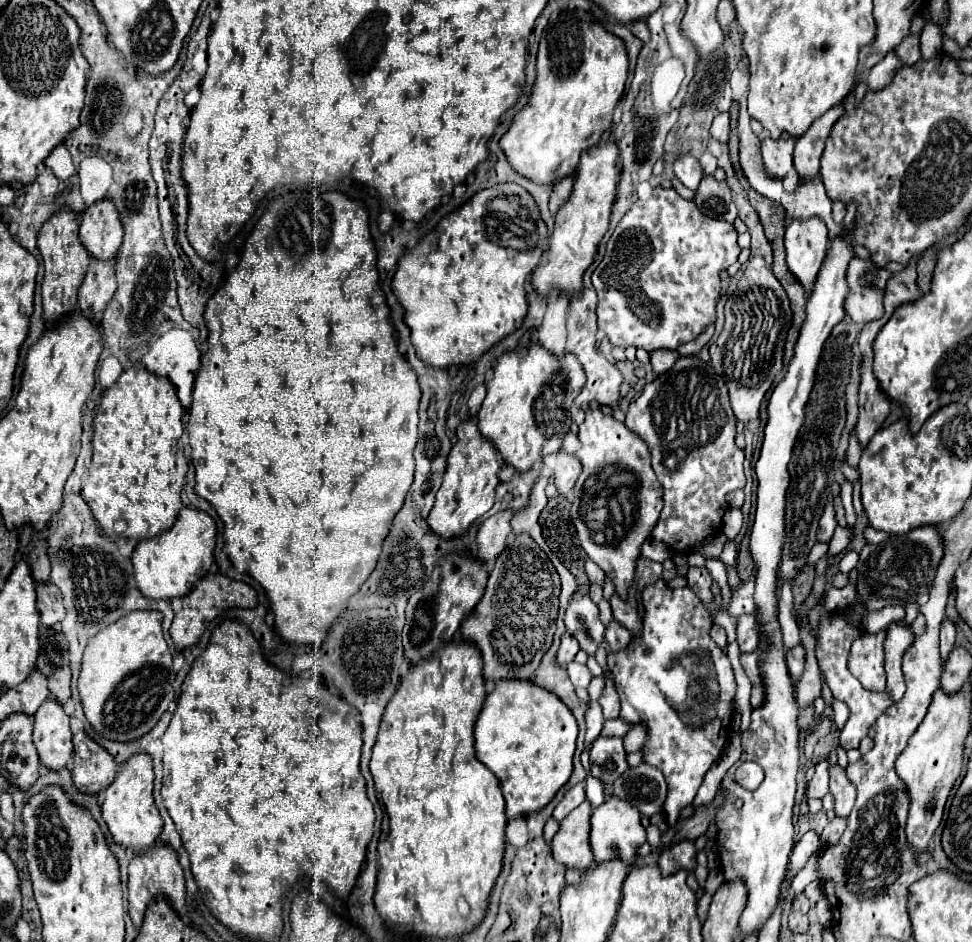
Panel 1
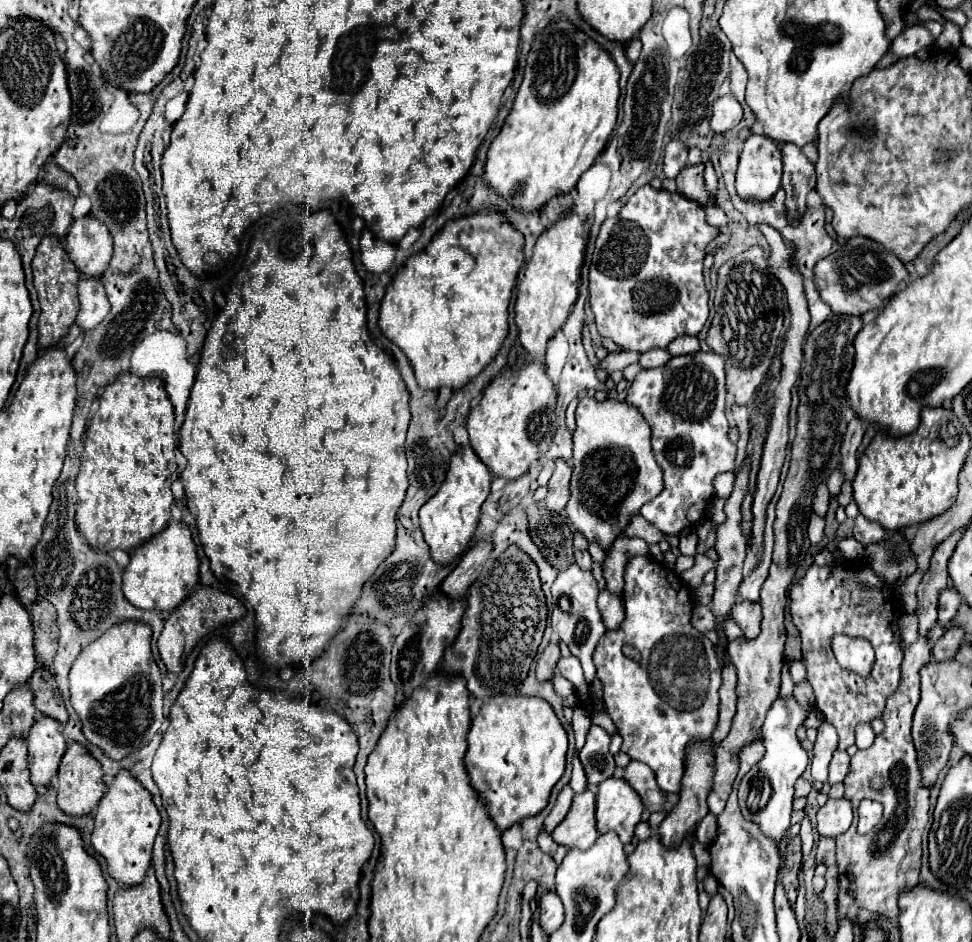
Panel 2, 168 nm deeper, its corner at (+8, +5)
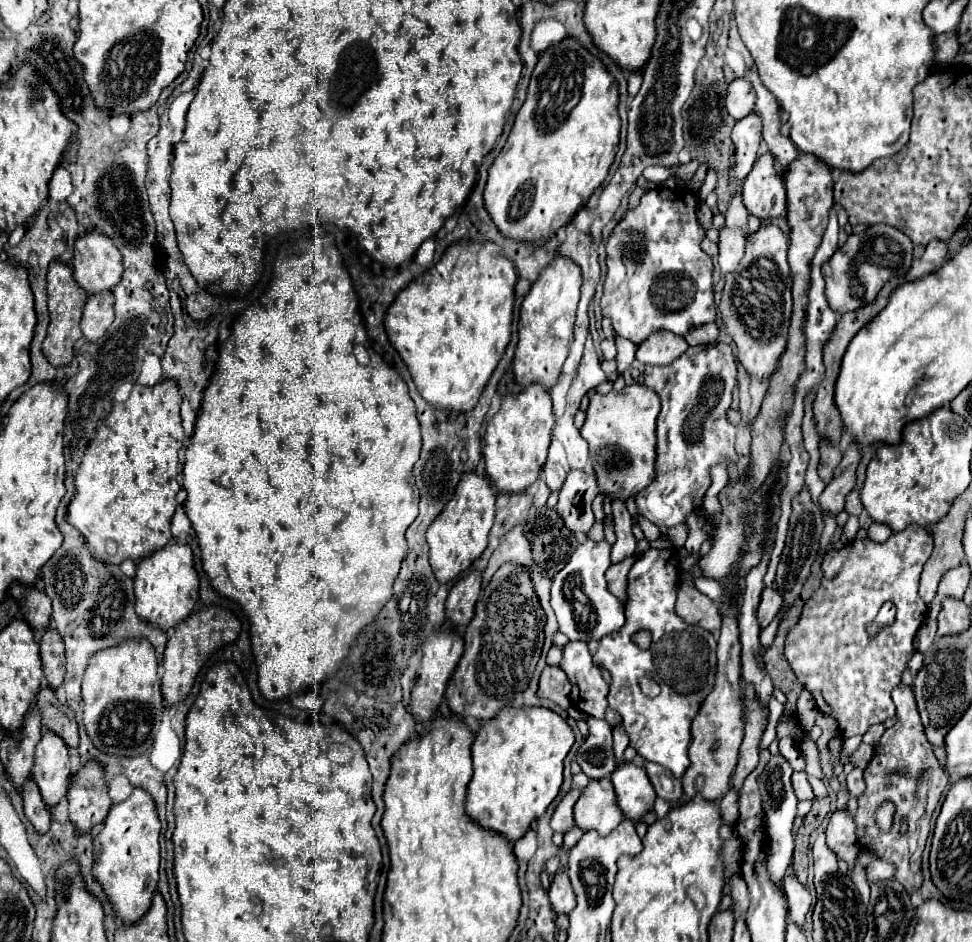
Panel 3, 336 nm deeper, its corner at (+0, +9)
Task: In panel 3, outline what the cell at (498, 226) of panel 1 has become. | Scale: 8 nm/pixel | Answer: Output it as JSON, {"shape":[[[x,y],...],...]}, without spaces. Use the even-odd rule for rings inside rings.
{"shape":[[[460,240],[448,246],[434,268],[426,270],[396,296],[384,320],[386,334],[390,344],[406,362],[418,392],[430,406],[450,412],[474,410],[488,378],[510,342],[516,280],[516,268],[508,258],[502,256],[500,248]]]}

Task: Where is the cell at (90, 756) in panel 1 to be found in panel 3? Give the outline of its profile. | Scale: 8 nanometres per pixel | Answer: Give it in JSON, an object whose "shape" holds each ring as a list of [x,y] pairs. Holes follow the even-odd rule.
{"shape":[[[88,762],[76,774],[72,774],[68,788],[68,814],[78,834],[92,832],[104,822],[112,800],[104,782],[104,768]]]}

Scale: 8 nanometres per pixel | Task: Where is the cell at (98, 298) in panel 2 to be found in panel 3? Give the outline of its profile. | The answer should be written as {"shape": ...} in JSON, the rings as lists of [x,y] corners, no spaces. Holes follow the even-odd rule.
{"shape":[[[102,292],[100,296],[90,296],[84,306],[84,316],[80,322],[82,336],[88,342],[96,342],[104,336],[114,320],[114,296],[112,292]]]}

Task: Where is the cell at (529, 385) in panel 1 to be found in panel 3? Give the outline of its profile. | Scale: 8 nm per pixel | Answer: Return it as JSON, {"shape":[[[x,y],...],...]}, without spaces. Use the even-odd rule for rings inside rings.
{"shape":[[[530,384],[518,396],[502,396],[500,412],[494,418],[486,420],[482,450],[486,464],[484,472],[498,488],[498,492],[526,492],[538,480],[540,470],[546,462],[552,426],[552,400],[548,390],[544,390],[540,384]]]}

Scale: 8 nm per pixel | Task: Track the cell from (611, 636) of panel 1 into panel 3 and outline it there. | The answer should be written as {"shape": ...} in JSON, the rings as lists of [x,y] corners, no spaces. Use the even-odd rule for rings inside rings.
{"shape":[[[636,554],[628,556],[626,560],[622,560],[620,564],[612,564],[606,572],[606,580],[608,580],[608,588],[624,602],[626,600],[626,576],[632,568],[632,564],[636,562]]]}

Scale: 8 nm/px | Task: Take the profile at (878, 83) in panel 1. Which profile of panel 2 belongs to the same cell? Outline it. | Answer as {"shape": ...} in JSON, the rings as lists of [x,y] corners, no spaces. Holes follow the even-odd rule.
{"shape":[[[922,24],[908,26],[898,38],[894,38],[894,42],[888,48],[888,54],[902,60],[902,58],[908,58],[908,56],[916,54],[918,50],[930,46],[932,42],[934,42],[932,34]]]}

